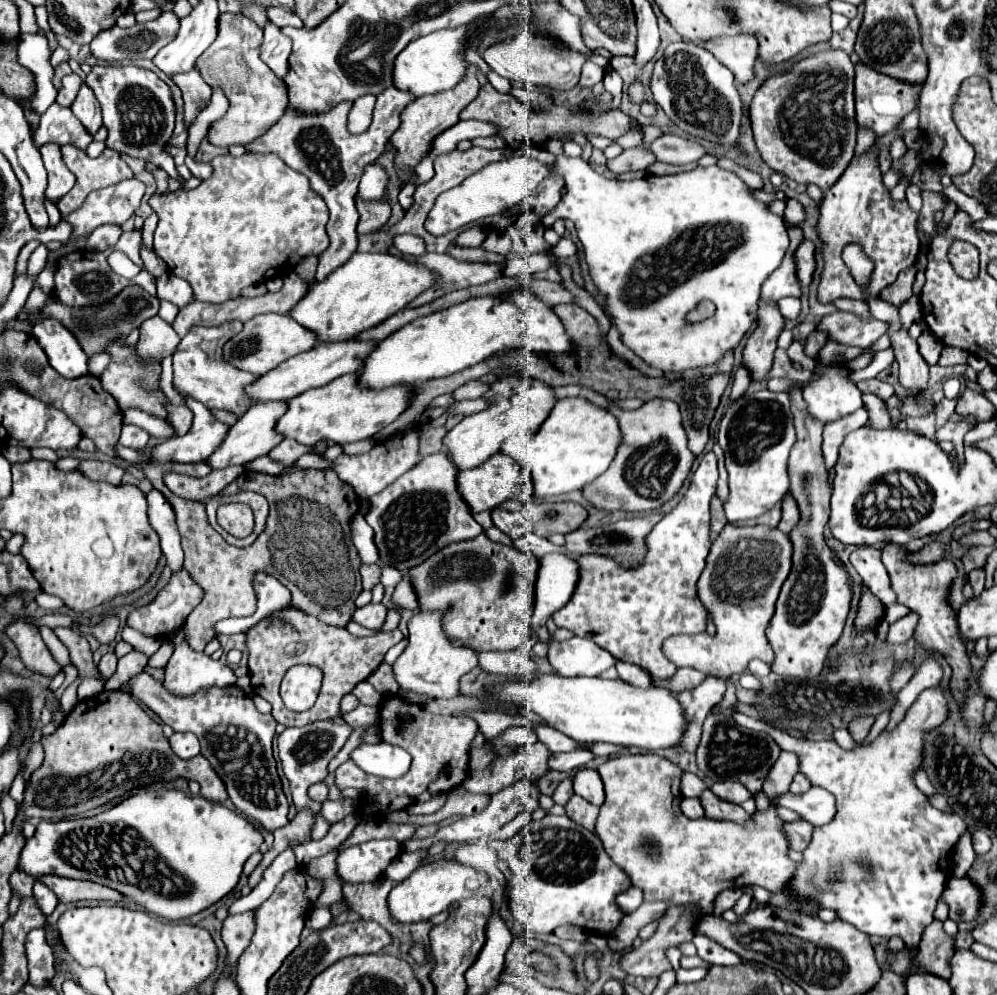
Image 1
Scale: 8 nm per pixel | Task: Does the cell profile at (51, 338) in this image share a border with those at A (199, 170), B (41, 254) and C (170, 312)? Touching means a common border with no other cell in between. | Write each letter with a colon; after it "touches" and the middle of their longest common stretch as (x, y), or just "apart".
A: apart
B: apart
C: apart

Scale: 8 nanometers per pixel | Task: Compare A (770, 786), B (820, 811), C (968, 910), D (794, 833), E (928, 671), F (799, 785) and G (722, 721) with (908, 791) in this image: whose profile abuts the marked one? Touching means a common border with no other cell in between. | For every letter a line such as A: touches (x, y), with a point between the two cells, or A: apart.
A: touches (796, 754)
B: touches (834, 802)
C: touches (945, 887)
D: touches (810, 839)
E: touches (911, 705)
F: touches (806, 776)
G: touches (755, 731)

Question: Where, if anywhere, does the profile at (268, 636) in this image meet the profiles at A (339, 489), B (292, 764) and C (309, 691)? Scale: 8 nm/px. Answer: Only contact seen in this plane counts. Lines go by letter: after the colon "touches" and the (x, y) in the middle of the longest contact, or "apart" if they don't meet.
A: touches (317, 617)
B: touches (313, 722)
C: touches (318, 691)

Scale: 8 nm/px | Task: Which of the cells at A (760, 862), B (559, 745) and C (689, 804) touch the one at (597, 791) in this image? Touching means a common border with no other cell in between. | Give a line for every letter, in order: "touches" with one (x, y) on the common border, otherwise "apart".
A: touches (603, 786)
B: apart
C: apart

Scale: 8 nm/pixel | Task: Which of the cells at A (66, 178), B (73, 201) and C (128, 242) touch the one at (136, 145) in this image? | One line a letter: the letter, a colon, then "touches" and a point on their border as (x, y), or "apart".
A: apart
B: touches (114, 150)
C: apart

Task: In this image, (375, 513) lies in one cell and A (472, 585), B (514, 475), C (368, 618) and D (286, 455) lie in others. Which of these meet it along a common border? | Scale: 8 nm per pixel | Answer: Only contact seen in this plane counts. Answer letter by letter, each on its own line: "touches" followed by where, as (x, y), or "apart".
A: touches (441, 549)
B: touches (461, 495)
C: apart
D: apart

